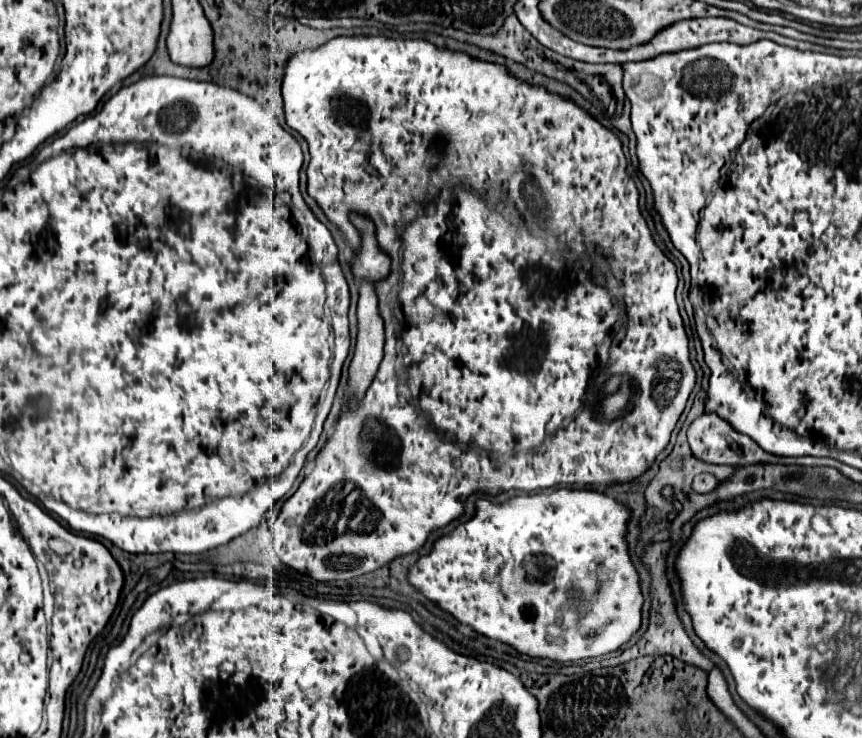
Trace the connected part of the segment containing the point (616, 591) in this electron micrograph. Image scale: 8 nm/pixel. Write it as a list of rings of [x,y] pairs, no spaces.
[[[554,487],[540,491],[540,493],[526,493],[526,495],[518,495],[512,497],[504,503],[490,503],[490,501],[478,501],[478,509],[474,519],[470,519],[468,523],[458,525],[450,535],[442,537],[436,541],[434,551],[426,557],[422,557],[408,573],[408,579],[414,587],[418,587],[428,599],[432,599],[434,603],[438,603],[444,611],[452,613],[458,621],[470,625],[474,631],[496,639],[496,641],[504,641],[508,645],[512,645],[516,651],[530,655],[530,657],[546,657],[552,661],[578,661],[578,659],[586,659],[586,657],[600,657],[606,653],[616,651],[622,643],[626,643],[630,639],[630,635],[640,627],[640,617],[642,617],[642,595],[640,595],[640,587],[638,587],[638,573],[628,557],[628,549],[626,549],[626,541],[624,541],[624,533],[626,533],[626,523],[630,519],[630,511],[614,501],[608,495],[602,495],[593,488],[572,489],[568,487]]]

